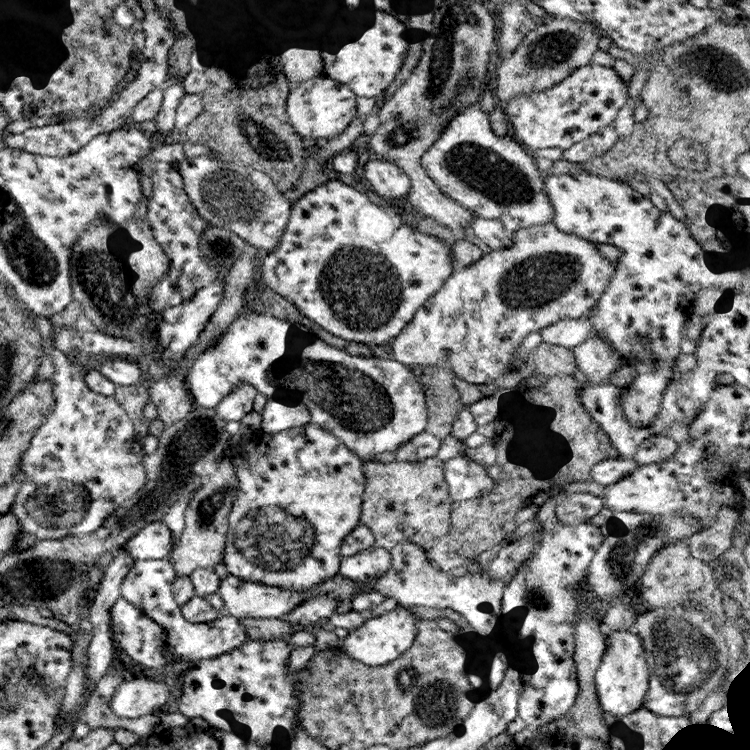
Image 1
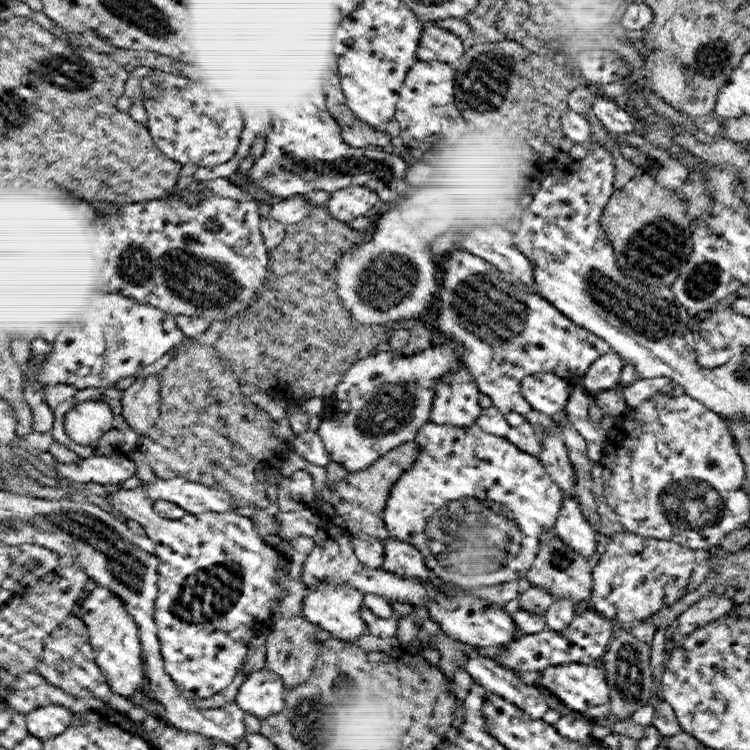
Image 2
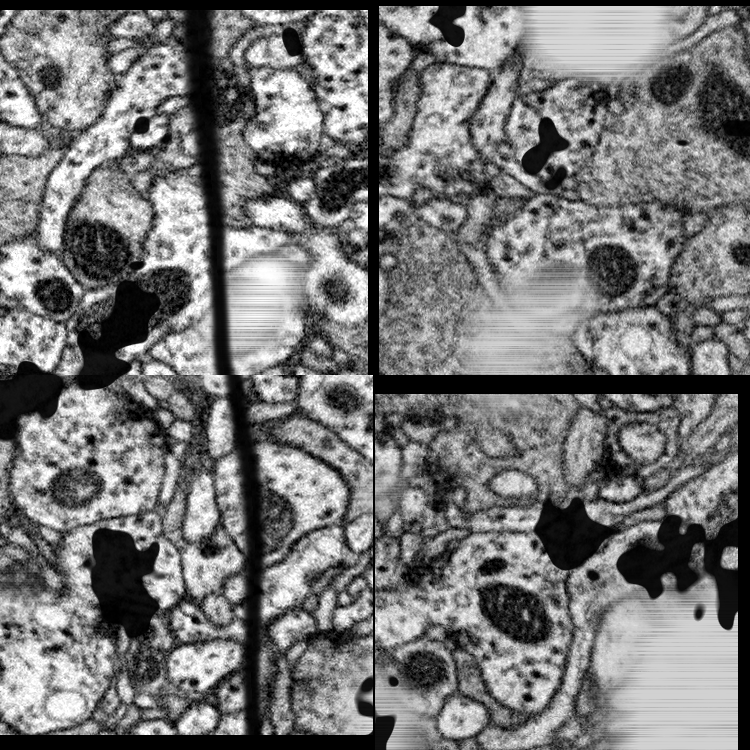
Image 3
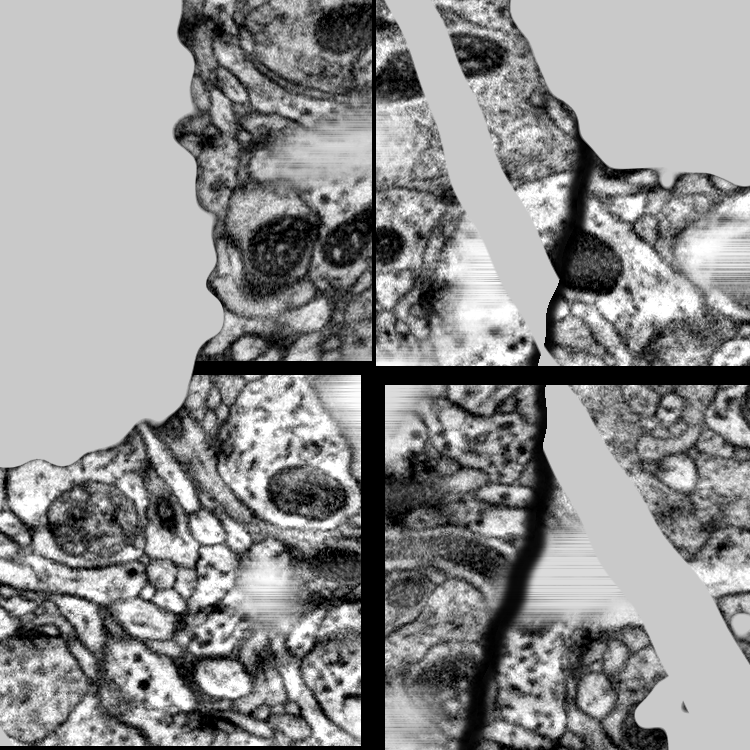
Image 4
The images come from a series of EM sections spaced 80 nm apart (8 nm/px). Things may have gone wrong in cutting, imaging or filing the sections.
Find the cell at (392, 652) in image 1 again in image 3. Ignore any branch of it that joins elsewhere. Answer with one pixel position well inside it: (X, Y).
(501, 596)

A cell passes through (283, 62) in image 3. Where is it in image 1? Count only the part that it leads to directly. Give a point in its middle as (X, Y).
(300, 61)

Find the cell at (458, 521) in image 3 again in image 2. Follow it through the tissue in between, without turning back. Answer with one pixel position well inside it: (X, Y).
(196, 498)

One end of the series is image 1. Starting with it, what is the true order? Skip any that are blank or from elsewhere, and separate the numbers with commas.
1, 4, 2, 3

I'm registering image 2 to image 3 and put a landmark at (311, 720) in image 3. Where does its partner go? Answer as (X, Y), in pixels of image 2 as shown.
(419, 736)

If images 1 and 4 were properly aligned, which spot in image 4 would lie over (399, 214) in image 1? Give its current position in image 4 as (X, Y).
(718, 197)

